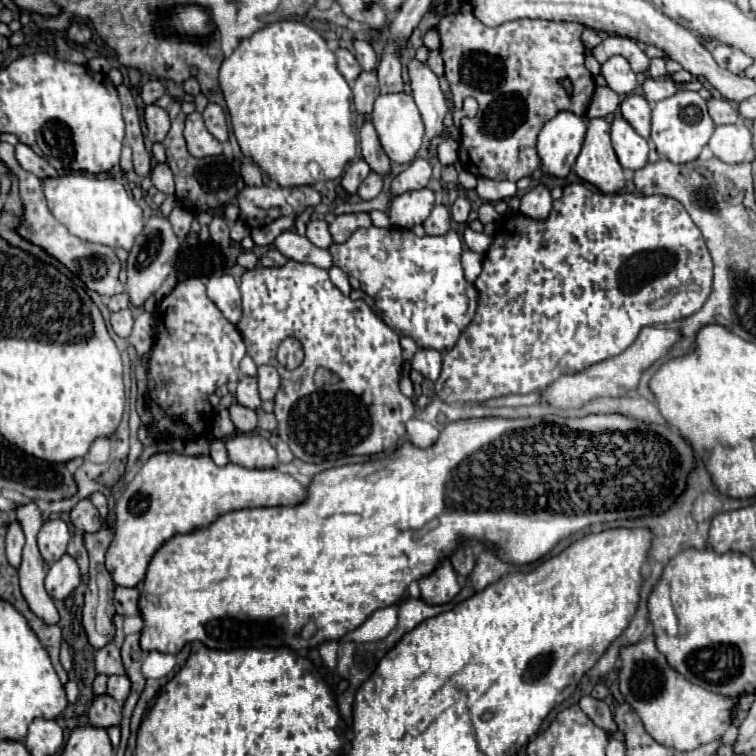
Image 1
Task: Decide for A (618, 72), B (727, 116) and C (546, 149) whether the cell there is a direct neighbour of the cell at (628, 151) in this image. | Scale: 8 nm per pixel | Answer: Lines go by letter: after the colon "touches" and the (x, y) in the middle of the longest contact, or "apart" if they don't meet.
A: apart
B: apart
C: apart

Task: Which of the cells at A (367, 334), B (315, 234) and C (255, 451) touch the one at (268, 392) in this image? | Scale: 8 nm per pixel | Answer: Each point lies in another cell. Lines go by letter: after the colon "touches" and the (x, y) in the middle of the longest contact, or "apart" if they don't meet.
A: touches (278, 374)
B: apart
C: apart

